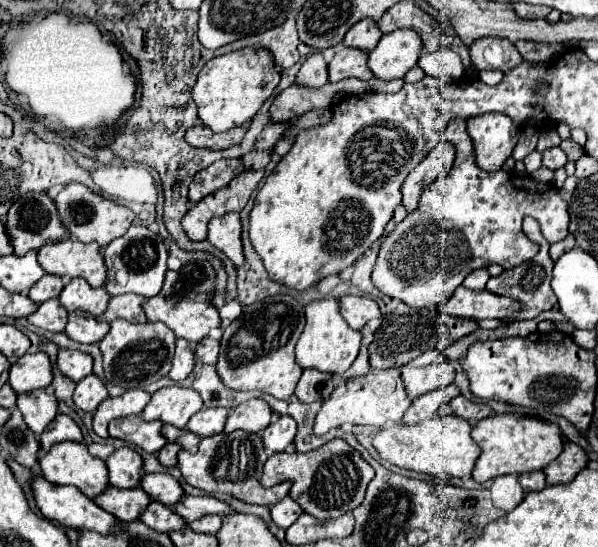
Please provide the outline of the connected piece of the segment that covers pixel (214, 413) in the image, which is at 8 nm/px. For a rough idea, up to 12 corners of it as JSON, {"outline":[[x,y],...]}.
{"outline":[[204,408],[196,412],[188,430],[200,438],[224,430],[228,410]]}

